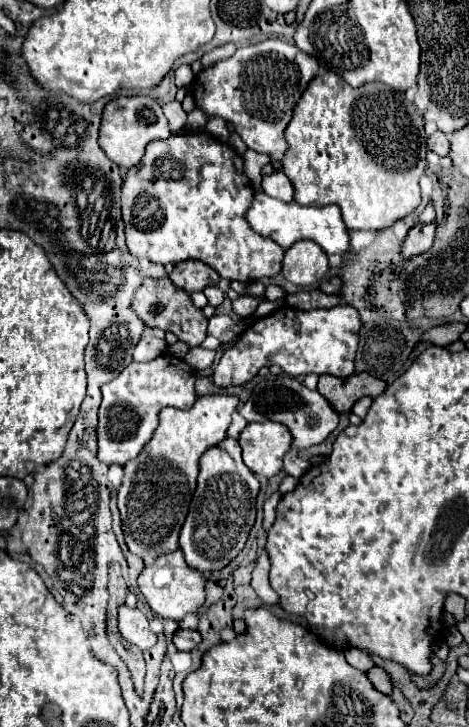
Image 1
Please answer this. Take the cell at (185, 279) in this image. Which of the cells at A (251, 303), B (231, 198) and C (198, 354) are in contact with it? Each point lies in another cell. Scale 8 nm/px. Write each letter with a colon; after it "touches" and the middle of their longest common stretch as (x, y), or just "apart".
A: apart
B: touches (202, 262)
C: apart

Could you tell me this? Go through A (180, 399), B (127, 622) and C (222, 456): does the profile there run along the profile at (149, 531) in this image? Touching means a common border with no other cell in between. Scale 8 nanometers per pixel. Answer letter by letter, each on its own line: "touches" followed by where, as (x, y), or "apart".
A: touches (157, 426)
B: apart
C: touches (195, 489)

